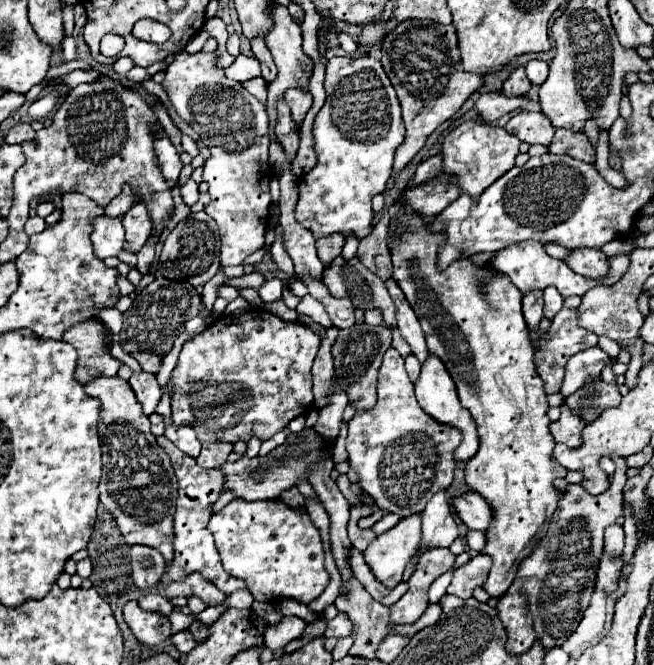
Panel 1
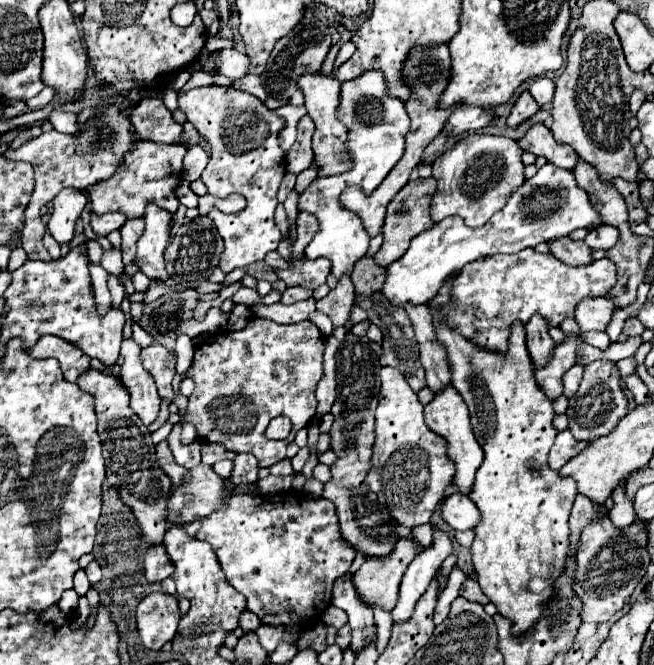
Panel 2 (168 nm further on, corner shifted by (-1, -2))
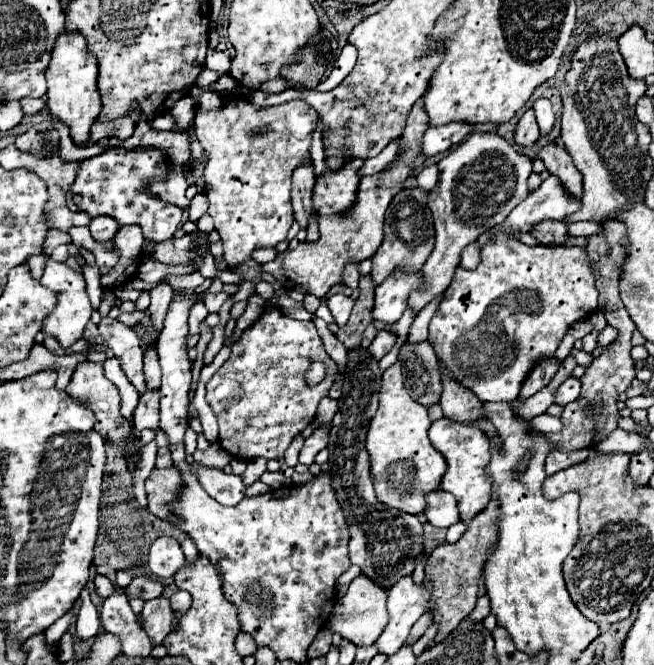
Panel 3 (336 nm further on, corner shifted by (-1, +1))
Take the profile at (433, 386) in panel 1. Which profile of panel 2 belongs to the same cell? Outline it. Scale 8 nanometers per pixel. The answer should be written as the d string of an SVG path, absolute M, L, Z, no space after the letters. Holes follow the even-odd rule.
M446 386L440 392L434 394L434 398L424 406L424 420L428 424L430 430L434 430L436 434L440 434L446 442L448 442L448 456L454 460L456 464L456 476L454 476L454 484L458 486L460 492L468 494L472 490L472 482L474 482L474 474L478 470L478 466L484 460L484 452L480 448L480 444L476 442L474 434L472 434L472 426L470 426L470 416L468 416L468 408L462 400L462 396L458 396L458 392L454 390L454 386Z

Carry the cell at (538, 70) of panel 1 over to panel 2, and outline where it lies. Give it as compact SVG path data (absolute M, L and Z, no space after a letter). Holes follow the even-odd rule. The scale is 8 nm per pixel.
M534 78L532 82L530 82L530 94L534 96L534 100L538 102L538 104L546 104L546 102L550 102L552 100L552 96L554 96L554 82L552 80L548 80L548 78Z

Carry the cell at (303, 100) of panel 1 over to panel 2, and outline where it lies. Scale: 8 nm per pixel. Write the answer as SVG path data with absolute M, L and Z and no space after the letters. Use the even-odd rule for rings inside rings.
M302 116L298 122L298 138L296 138L294 146L290 148L290 152L286 154L288 172L298 174L310 166L310 162L314 158L312 134L314 134L314 122L310 120L310 116Z

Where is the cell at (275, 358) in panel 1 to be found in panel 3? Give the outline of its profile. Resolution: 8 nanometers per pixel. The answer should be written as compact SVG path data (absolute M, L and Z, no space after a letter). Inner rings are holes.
M266 305L258 321L250 325L242 333L240 341L232 345L232 353L228 361L206 383L206 401L210 403L220 425L220 447L226 449L230 455L240 457L244 461L250 461L256 457L278 459L280 455L284 455L290 441L296 435L300 435L304 427L310 425L310 421L314 419L320 399L328 395L332 383L336 381L336 371L338 371L338 365L326 355L322 339L312 321L290 319L278 307ZM314 361L326 363L328 373L326 373L326 379L318 387L308 387L304 373Z

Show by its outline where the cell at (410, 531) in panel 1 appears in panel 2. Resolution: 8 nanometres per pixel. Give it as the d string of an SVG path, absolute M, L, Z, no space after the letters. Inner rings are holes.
M398 538L390 556L378 560L364 560L354 574L354 586L366 604L380 604L384 610L392 610L398 602L400 580L416 554L418 544L410 538Z

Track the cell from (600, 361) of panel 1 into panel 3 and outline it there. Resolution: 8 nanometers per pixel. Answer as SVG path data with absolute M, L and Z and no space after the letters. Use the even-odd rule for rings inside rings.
M568 377L556 391L554 395L554 403L566 407L570 401L574 401L580 395L580 379L576 377Z

